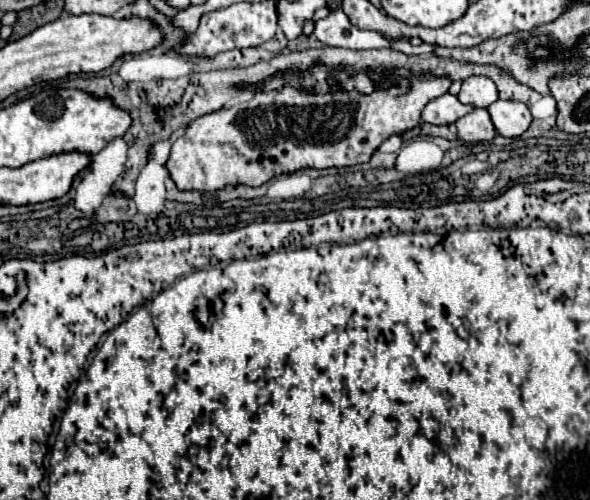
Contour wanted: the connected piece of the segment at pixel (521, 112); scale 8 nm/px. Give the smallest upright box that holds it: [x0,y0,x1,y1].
[488,100,532,138]

